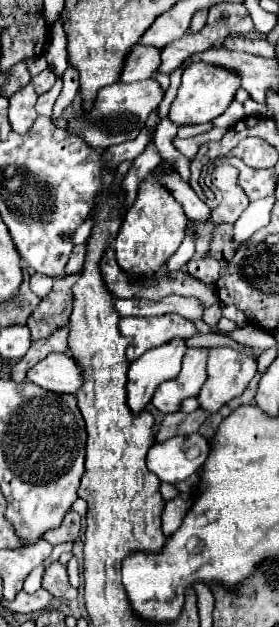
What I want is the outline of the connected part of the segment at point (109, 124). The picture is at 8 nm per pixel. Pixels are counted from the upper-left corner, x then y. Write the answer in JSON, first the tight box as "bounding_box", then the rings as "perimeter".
{"bounding_box":[67,78,163,150],"perimeter":[[[155,78],[143,80],[143,82],[115,82],[111,86],[105,86],[99,90],[93,106],[89,110],[79,108],[73,118],[67,122],[67,132],[79,136],[83,142],[91,144],[97,150],[105,150],[113,144],[121,144],[127,140],[135,140],[141,128],[145,126],[147,116],[159,106],[163,100],[163,90]]]}

